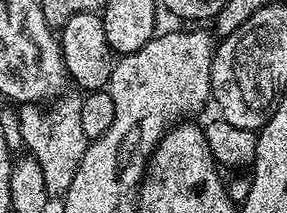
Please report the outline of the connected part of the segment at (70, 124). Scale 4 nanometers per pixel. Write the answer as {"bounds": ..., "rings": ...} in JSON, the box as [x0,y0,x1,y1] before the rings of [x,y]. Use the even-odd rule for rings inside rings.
{"bounds":[20,95,89,195],"rings":[[[61,95],[47,103],[24,103],[20,109],[20,137],[24,140],[27,152],[38,159],[42,176],[46,178],[46,191],[50,195],[62,195],[70,187],[82,155],[86,155],[89,142],[82,132],[82,111],[80,97]]]}

